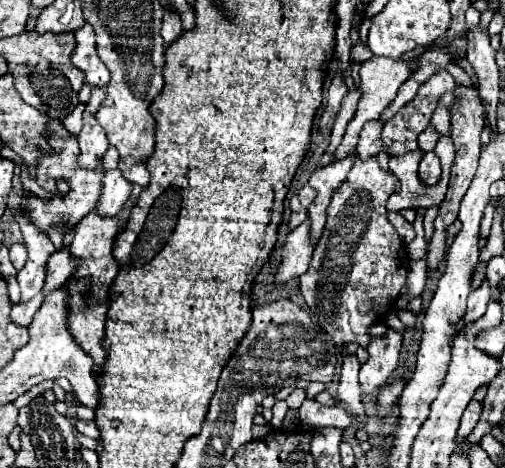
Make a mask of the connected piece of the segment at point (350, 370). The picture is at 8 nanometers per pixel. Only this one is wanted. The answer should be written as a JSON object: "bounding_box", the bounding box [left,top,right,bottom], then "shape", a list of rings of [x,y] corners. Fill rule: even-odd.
{"bounding_box":[338,355,368,441],"shape":[[[350,355],[344,359],[342,363],[342,373],[340,373],[340,383],[338,383],[338,399],[342,403],[344,409],[348,409],[356,421],[358,421],[358,431],[356,437],[360,441],[364,441],[364,435],[366,435],[366,421],[368,421],[368,415],[364,411],[364,405],[362,405],[362,399],[360,399],[360,385],[358,385],[358,369],[360,369],[360,363],[356,359],[356,355]]]}

